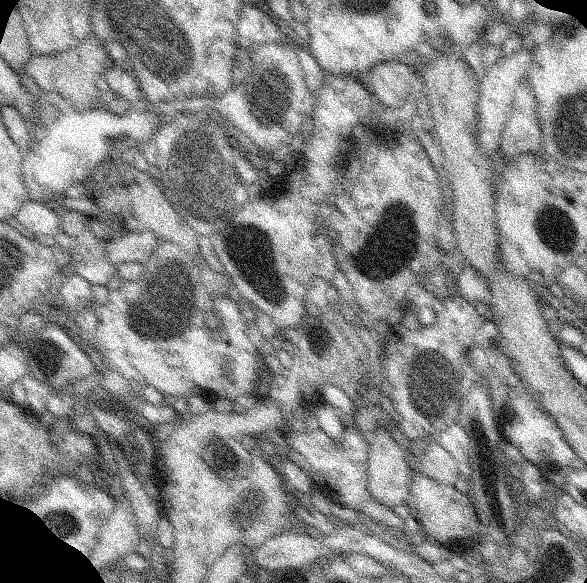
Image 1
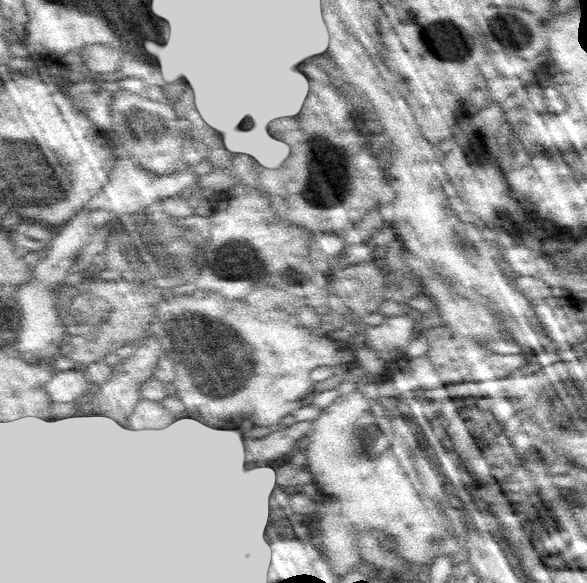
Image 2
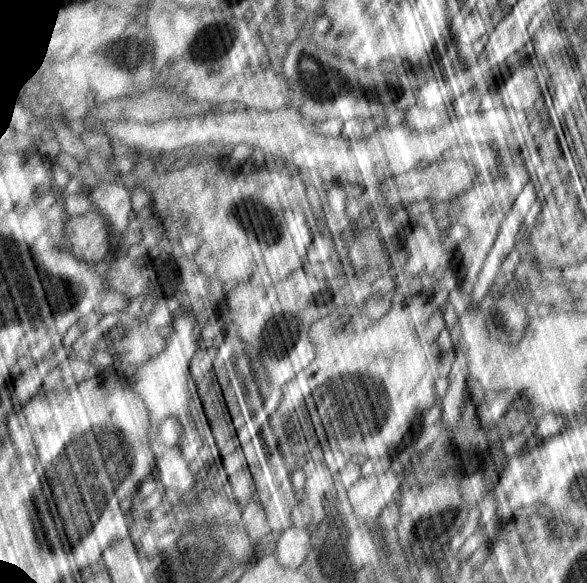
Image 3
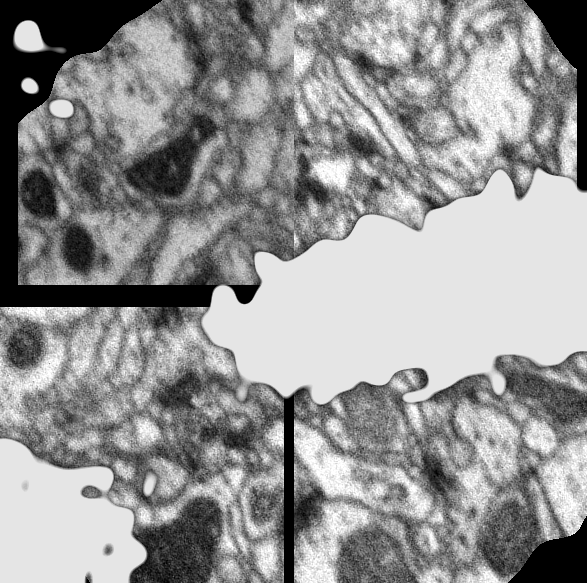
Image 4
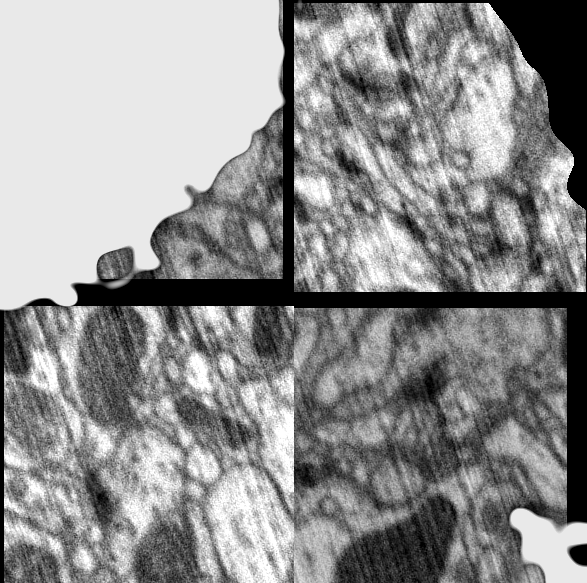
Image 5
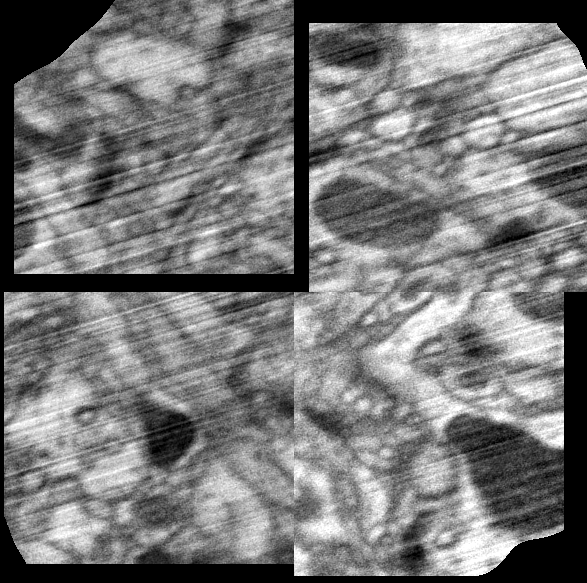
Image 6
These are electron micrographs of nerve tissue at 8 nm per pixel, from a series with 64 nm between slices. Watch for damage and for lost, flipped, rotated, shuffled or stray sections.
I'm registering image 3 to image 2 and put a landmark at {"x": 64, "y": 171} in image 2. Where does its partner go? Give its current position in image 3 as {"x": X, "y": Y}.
{"x": 111, "y": 434}

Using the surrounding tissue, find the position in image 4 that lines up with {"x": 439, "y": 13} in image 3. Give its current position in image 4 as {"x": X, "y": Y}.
{"x": 160, "y": 35}

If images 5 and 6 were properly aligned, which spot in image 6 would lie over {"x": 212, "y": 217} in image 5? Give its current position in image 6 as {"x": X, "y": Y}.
{"x": 229, "y": 337}

